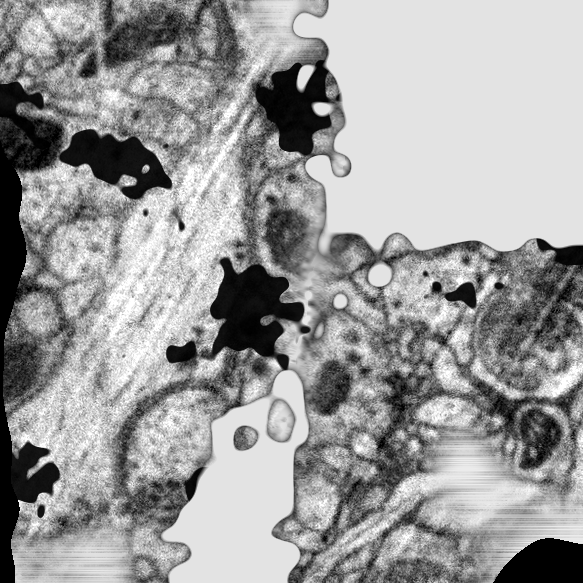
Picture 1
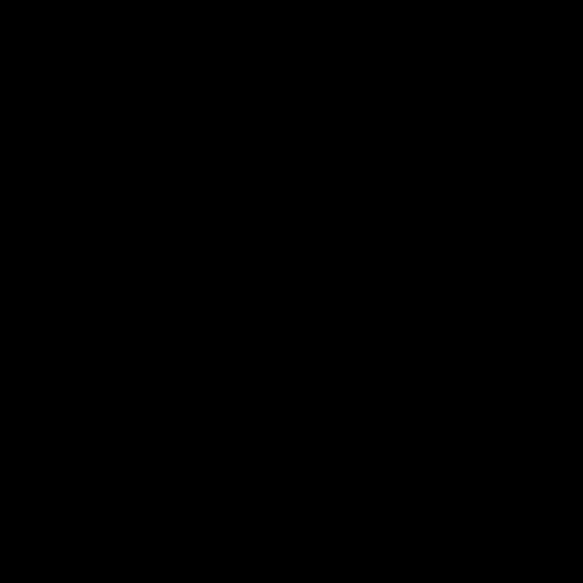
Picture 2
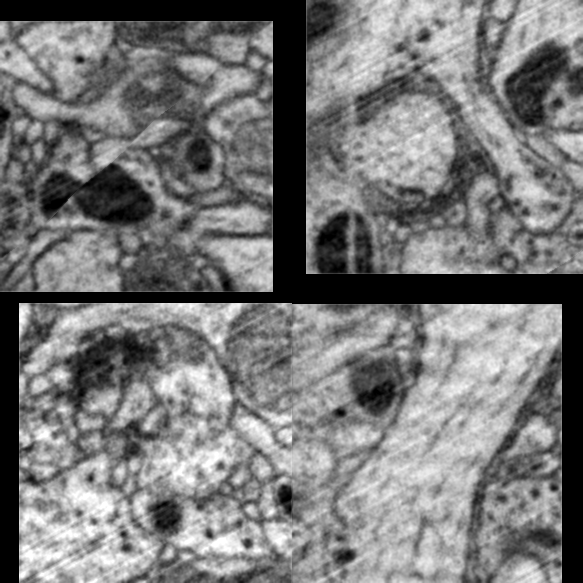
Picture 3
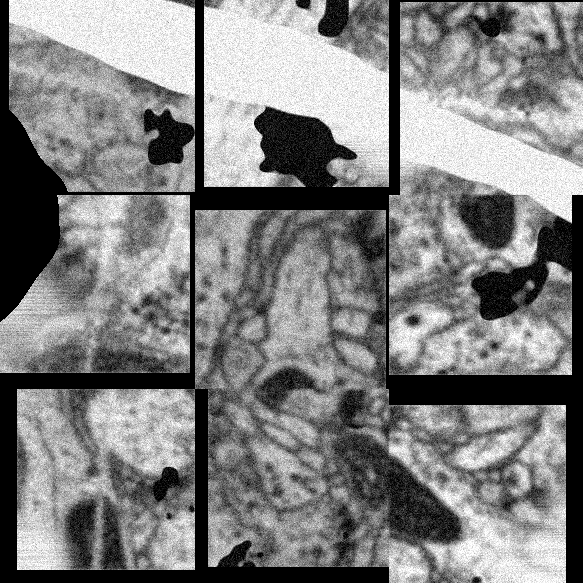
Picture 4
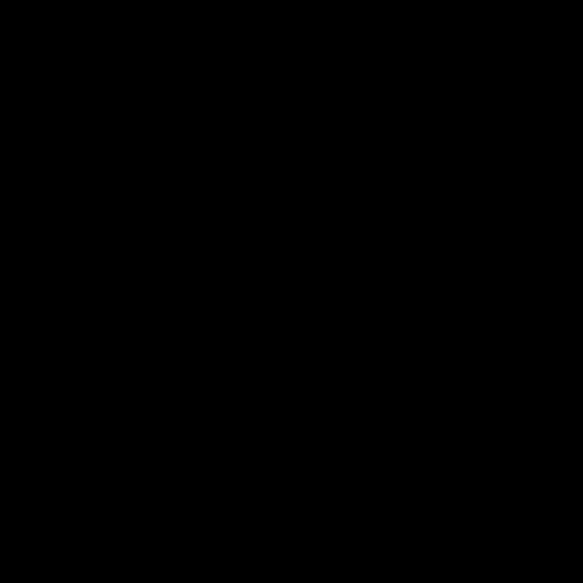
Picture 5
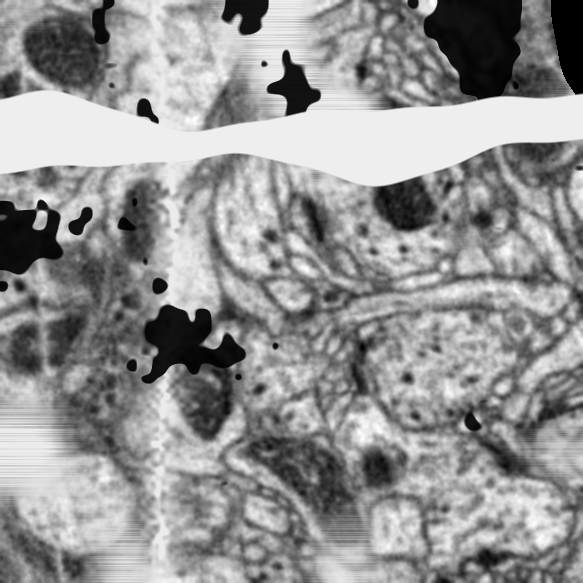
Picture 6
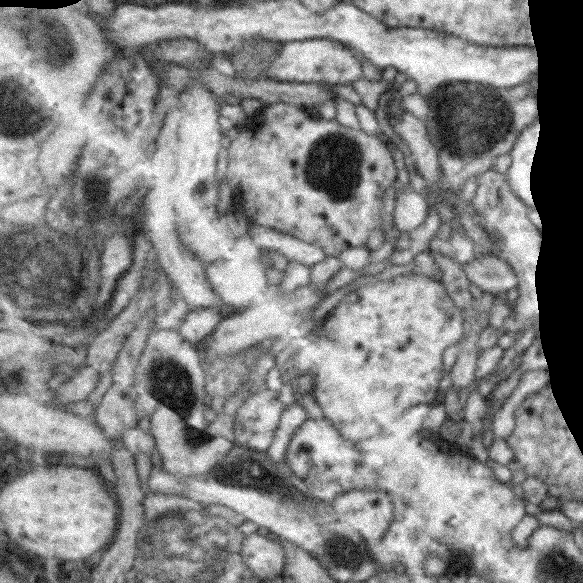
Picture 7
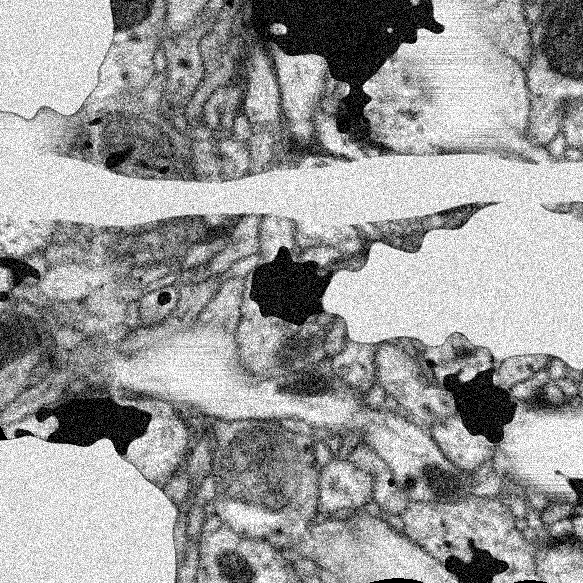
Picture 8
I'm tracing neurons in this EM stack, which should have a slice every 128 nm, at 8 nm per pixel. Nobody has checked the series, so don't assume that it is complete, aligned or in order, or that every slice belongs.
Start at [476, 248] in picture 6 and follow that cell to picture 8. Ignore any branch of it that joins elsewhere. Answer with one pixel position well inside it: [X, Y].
[512, 89]

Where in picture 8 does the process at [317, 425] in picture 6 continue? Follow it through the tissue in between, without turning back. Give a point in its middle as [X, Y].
[356, 366]

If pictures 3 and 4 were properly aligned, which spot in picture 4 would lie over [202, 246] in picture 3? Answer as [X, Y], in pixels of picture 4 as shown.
[502, 575]

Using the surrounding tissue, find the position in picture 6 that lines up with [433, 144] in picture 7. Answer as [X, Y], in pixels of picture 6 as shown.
[494, 160]

